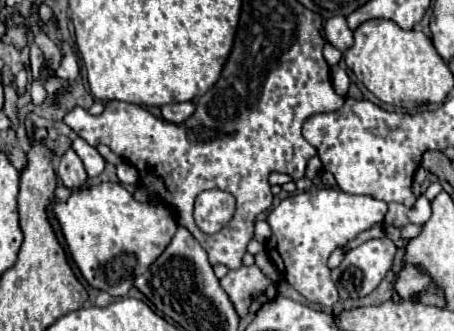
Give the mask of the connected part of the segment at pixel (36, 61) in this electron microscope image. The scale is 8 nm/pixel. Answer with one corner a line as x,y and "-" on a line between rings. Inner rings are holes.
36,44
30,45
30,67
33,79
40,78
40,71
44,64
44,56
41,49

